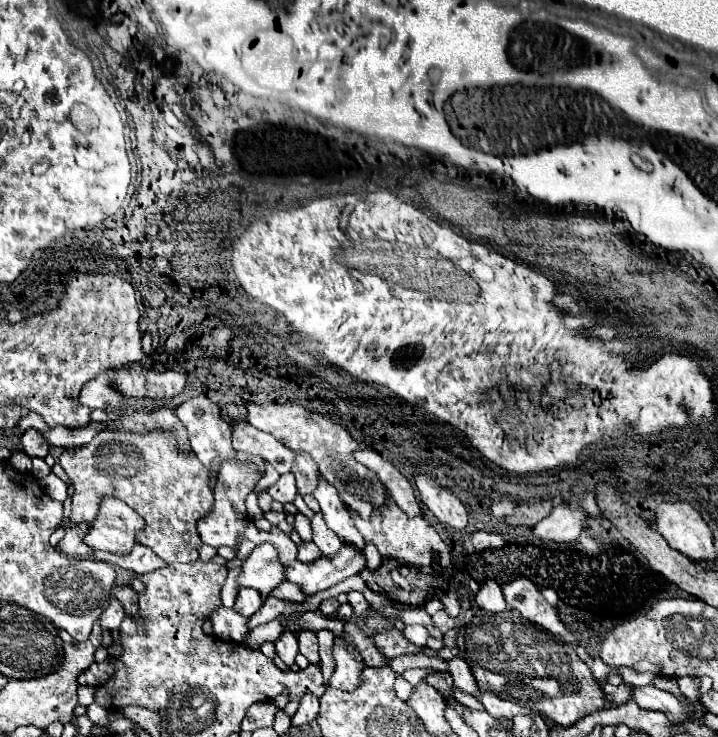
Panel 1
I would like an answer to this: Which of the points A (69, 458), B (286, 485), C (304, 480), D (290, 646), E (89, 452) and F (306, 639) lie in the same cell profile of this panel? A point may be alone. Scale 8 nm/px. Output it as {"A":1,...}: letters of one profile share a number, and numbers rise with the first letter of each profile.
{"A":1,"B":2,"C":3,"D":4,"E":1,"F":5}

